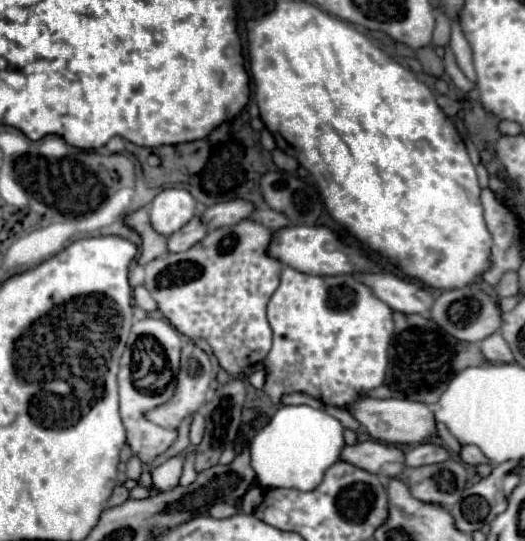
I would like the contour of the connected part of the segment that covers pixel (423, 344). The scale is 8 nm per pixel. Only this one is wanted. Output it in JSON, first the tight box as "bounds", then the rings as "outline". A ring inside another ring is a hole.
{"bounds":[369,312,489,404],"outline":[[[395,312],[395,334],[389,346],[389,358],[391,358],[391,366],[385,384],[371,390],[369,396],[403,398],[425,404],[435,404],[445,392],[449,378],[455,376],[459,370],[467,366],[489,364],[485,356],[481,356],[479,344],[469,344],[465,340],[457,340],[449,334],[443,334],[441,328],[437,328],[429,318],[423,318],[419,314],[405,316],[399,312]],[[443,372],[445,372],[445,384],[443,384]]]}

